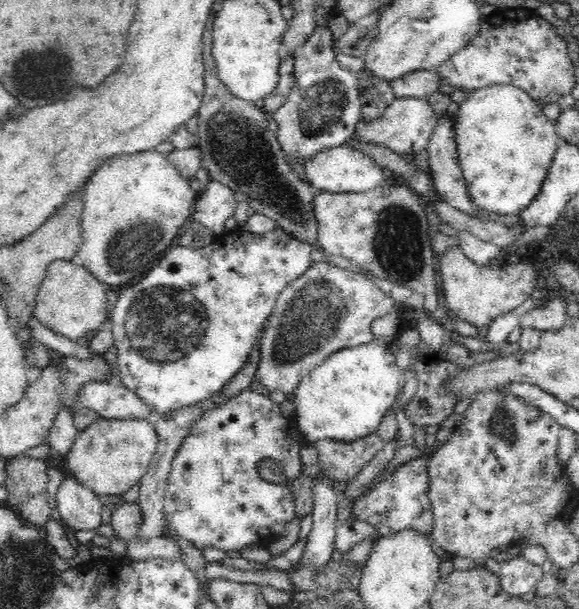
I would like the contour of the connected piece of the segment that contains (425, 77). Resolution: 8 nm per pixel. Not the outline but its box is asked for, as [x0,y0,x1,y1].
[391,70,442,99]

